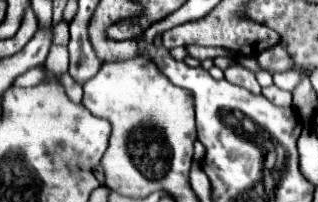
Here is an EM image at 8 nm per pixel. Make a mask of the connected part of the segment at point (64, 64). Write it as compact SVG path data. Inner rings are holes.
M52 46L50 54L46 58L46 68L54 74L54 76L62 76L68 72L68 52L62 46Z

